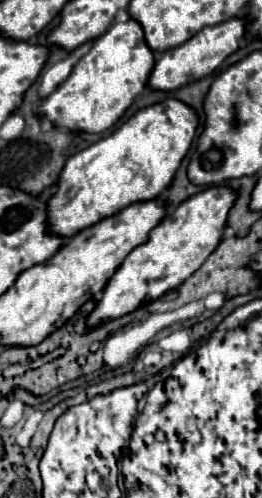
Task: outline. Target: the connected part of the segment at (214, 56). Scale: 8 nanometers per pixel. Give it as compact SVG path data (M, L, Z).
M229 19L225 23L219 23L219 25L213 25L213 27L205 27L201 29L195 37L191 37L187 43L175 47L175 49L169 49L165 53L161 53L155 61L155 67L149 75L149 81L147 85L155 91L175 91L187 83L193 83L193 81L199 81L203 77L207 77L209 73L213 73L231 53L237 51L237 43L241 41L245 33L245 27L243 27L243 19Z

